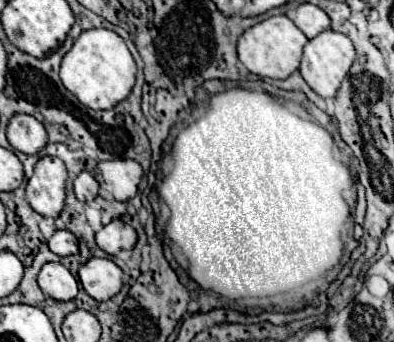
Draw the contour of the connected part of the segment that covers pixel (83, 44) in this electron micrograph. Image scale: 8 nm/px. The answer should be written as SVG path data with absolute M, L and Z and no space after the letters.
M107 28L85 30L61 62L63 86L75 94L83 106L93 110L109 110L123 102L135 84L135 74L137 66L125 40Z

